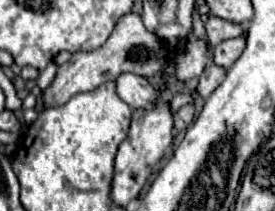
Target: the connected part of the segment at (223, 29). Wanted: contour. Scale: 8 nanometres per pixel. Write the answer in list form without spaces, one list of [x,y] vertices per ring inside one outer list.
[[[210,16],[206,22],[206,36],[210,46],[216,46],[228,38],[236,38],[244,34],[244,26],[236,22],[226,22],[224,18],[214,18]]]

